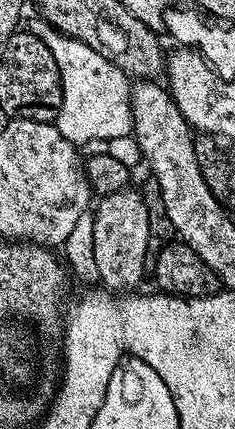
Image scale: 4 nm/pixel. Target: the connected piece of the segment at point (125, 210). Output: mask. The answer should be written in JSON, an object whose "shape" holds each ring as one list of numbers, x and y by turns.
{"shape":[[126,189,119,193,100,196,97,211,92,212,95,225,95,267,98,282,114,293,134,290,144,273,150,258,151,236,147,225,147,205,141,199,140,190]]}

